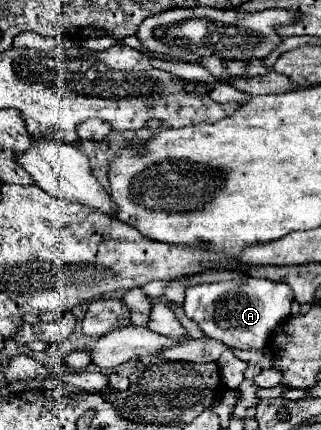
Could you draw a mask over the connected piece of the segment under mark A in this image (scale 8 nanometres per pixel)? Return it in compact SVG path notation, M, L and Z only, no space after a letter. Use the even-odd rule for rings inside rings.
M249 278L247 282L213 282L197 284L185 290L185 314L197 322L205 336L225 342L229 348L261 350L267 346L271 332L285 322L291 312L293 292L289 284Z

